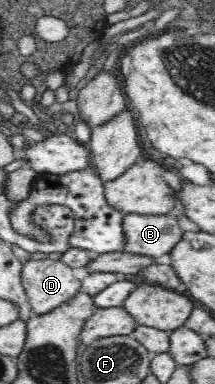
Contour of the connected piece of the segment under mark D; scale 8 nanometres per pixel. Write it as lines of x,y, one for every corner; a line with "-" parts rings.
52,259
25,262
21,278
31,310
39,316
67,304
82,286
69,265

